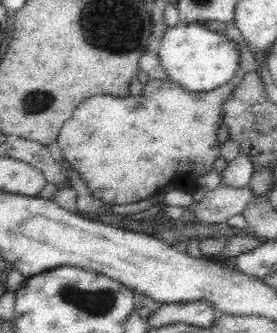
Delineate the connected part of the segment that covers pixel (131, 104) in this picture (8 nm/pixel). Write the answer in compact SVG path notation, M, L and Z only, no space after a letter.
M233 20L225 23L225 35L239 46L240 70L236 72L236 78L232 82L220 88L194 93L182 89L182 86L171 79L162 81L151 79L140 96L118 98L100 94L88 98L74 110L72 118L60 130L56 142L62 149L63 157L80 172L80 176L84 178L96 198L109 203L110 206L135 203L155 194L167 193L172 189L191 188L198 176L212 170L212 163L220 156L221 150L217 132L223 125L222 106L244 76L259 69L258 58L248 49L248 43L240 35Z

